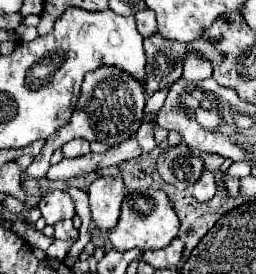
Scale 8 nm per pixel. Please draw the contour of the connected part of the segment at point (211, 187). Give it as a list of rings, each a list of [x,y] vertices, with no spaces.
[[[206,169],[206,171],[202,173],[202,177],[192,185],[192,191],[194,191],[194,197],[196,197],[200,203],[210,201],[210,199],[216,195],[216,191],[218,191],[218,183],[216,183],[216,179],[214,179],[214,173],[212,173],[210,169]]]

